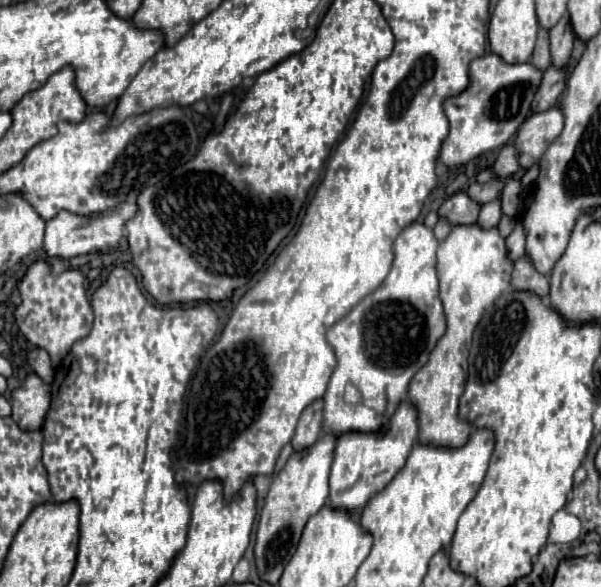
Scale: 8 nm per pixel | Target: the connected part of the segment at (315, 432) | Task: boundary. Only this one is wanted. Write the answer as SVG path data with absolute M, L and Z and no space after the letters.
M317 399L299 417L297 431L295 431L293 441L291 441L293 451L307 449L309 445L313 445L313 441L319 439L319 435L321 435L321 419L323 419L323 399Z

